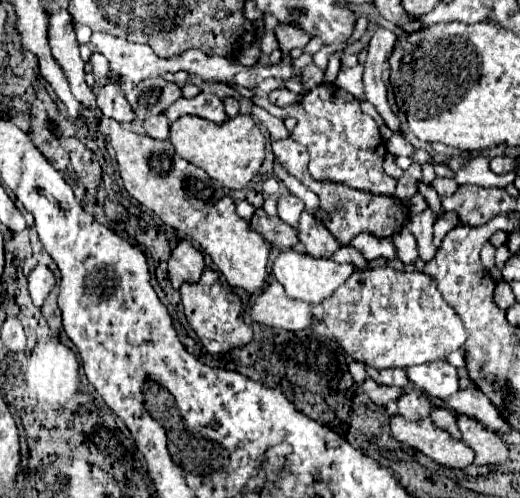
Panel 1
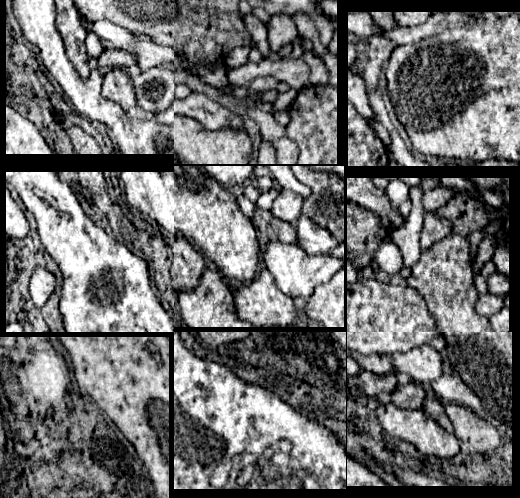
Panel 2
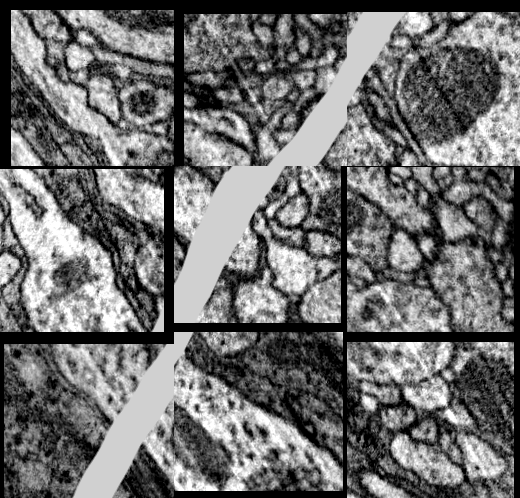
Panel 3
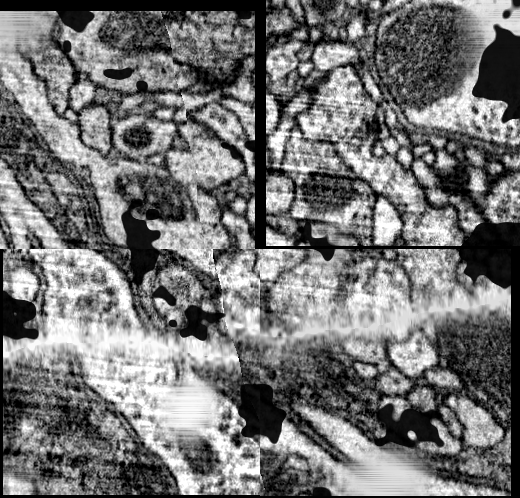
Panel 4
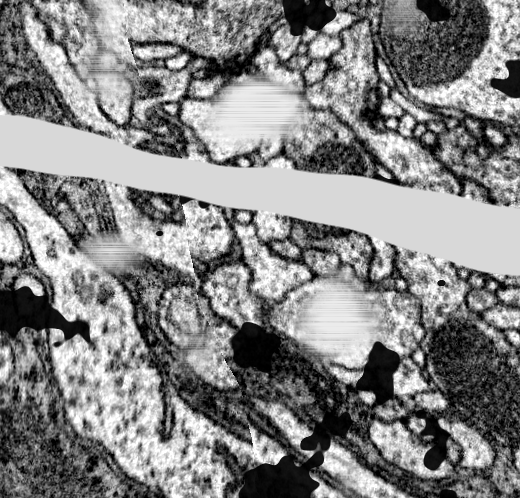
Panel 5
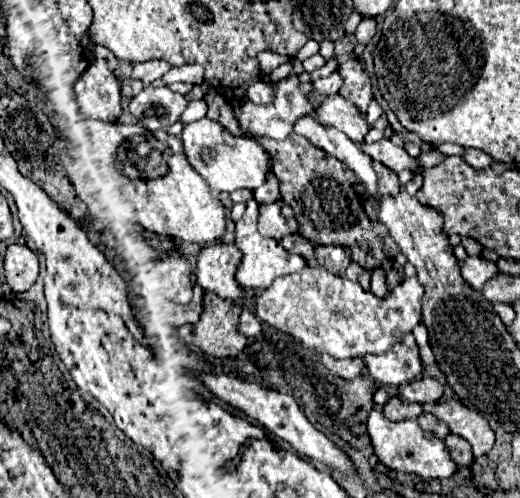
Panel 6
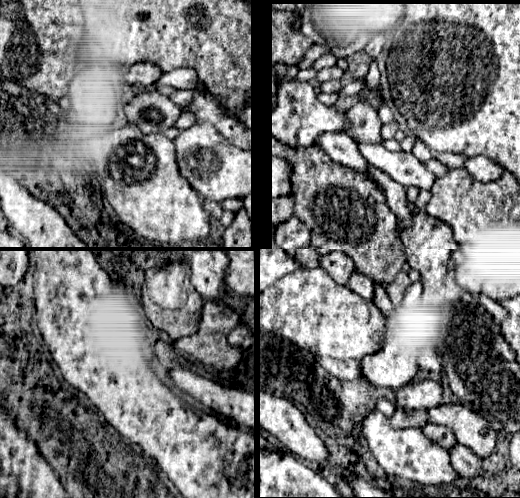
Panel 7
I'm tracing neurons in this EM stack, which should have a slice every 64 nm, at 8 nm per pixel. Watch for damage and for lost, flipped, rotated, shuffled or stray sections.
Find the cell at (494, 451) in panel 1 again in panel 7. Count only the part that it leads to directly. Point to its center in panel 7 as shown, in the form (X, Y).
(473, 430)

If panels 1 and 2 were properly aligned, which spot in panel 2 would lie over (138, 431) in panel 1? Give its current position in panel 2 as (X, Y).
(133, 435)

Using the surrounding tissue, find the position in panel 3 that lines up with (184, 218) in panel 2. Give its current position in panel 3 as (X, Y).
(159, 214)

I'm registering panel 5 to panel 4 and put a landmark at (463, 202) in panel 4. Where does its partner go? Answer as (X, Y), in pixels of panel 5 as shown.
(470, 174)

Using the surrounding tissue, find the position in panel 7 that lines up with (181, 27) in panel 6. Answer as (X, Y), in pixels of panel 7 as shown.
(174, 30)

